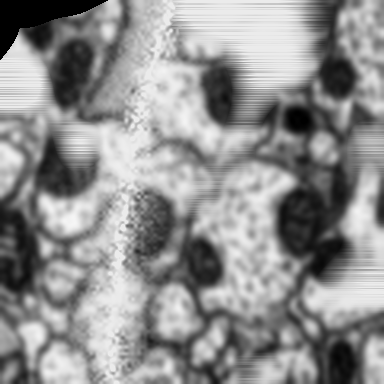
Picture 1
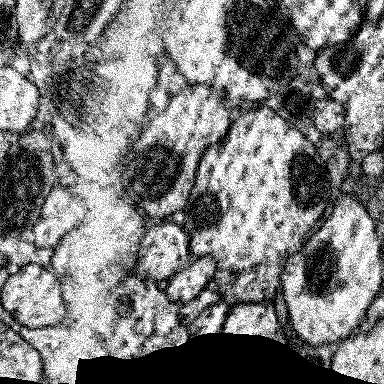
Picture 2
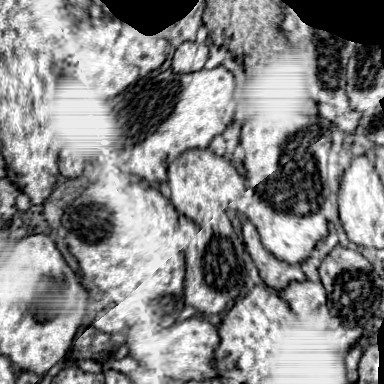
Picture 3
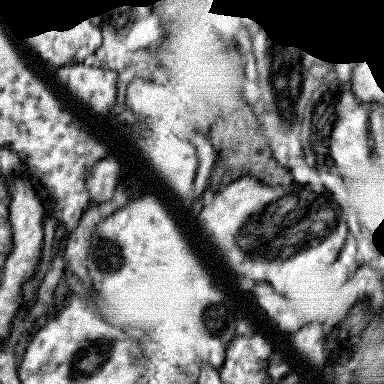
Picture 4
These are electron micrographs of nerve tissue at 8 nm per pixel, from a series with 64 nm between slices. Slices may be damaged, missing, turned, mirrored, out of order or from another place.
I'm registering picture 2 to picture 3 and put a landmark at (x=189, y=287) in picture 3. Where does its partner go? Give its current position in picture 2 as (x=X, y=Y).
(x=185, y=192)

